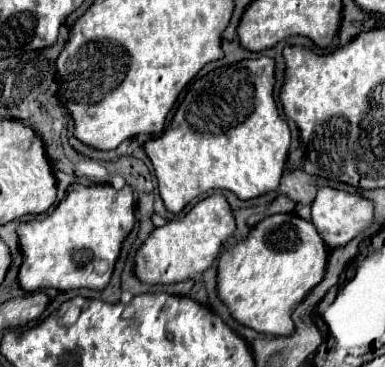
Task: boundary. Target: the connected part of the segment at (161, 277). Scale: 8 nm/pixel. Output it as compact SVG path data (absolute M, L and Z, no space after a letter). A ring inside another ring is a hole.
M213 193L199 201L181 219L155 227L153 233L135 253L135 277L143 283L179 283L195 273L203 273L217 259L221 245L235 231L235 219L229 203L221 193Z

